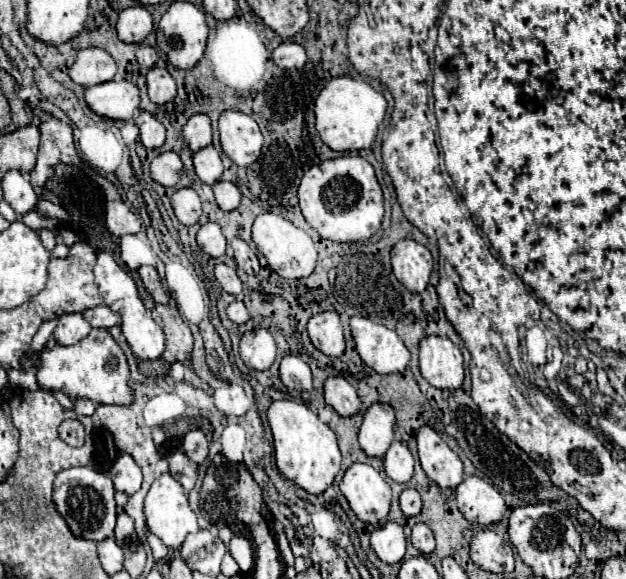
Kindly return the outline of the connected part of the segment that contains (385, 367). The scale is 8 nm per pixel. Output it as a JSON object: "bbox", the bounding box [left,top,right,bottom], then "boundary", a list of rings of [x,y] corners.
{"bbox":[350,317,410,373],"boundary":[[[350,317],[356,351],[376,373],[398,373],[408,367],[410,351],[396,331],[364,317]]]}

